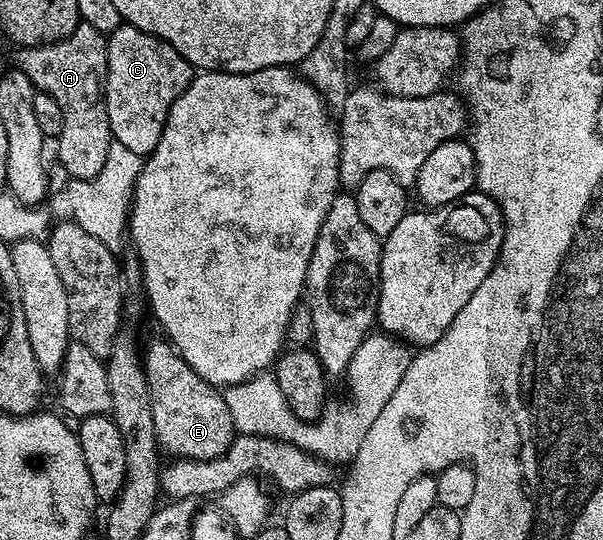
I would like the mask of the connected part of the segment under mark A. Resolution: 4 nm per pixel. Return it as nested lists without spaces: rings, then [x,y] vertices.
[[[78,23],[75,31],[67,35],[67,39],[59,39],[50,45],[30,45],[16,50],[16,68],[27,75],[27,79],[33,84],[38,93],[51,95],[59,107],[63,107],[63,131],[55,138],[57,145],[57,161],[66,170],[68,176],[75,180],[90,180],[103,168],[107,160],[107,151],[113,143],[111,123],[107,119],[105,110],[105,91],[103,78],[107,71],[107,51],[109,43],[106,34],[95,31],[95,27],[84,23]]]

